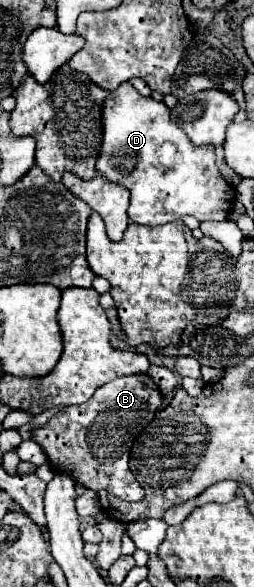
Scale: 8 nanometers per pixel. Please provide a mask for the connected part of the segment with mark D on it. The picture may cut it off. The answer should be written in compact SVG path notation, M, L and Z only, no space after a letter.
M122 83L118 89L110 91L102 107L102 125L104 139L100 157L96 161L98 173L106 179L116 181L130 189L130 207L128 215L132 223L140 225L164 225L186 215L196 217L198 221L224 221L234 205L236 191L230 187L216 167L216 151L212 145L196 147L186 137L186 133L170 121L170 109L162 101L140 95L130 83Z

